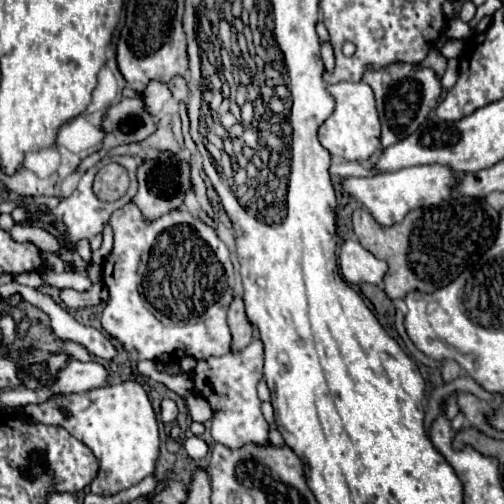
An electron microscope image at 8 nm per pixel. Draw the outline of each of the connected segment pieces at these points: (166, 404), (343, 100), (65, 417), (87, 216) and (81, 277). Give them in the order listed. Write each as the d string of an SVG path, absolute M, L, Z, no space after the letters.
M164 398L162 400L162 422L164 424L172 424L178 416L178 406L172 398Z
M338 82L330 84L328 92L336 100L334 114L320 126L318 138L322 146L346 162L368 160L374 152L380 150L380 118L374 104L374 92L366 82Z
M138 382L104 386L86 394L58 394L42 404L28 404L24 410L34 420L66 428L94 452L100 470L90 490L98 496L118 494L154 472L160 445L158 422L146 390Z
M116 156L114 160L120 162L122 166L126 166L126 170L128 170L128 174L130 174L130 180L132 180L132 186L128 188L128 194L126 194L122 200L116 200L116 202L112 202L112 204L100 202L100 200L94 196L94 192L92 192L94 168L90 168L90 170L86 170L86 172L82 174L76 190L74 190L70 196L66 196L54 210L50 210L58 220L62 220L62 222L68 226L68 236L66 236L68 246L72 246L72 244L74 244L76 240L80 240L80 238L94 238L96 234L100 234L100 232L104 230L104 224L108 224L108 216L112 216L112 212L114 212L116 208L122 208L124 204L128 204L128 202L136 196L136 188L138 188L138 180L136 180L136 160L134 160L132 156Z
M46 268L44 272L40 272L40 276L54 288L72 288L82 292L92 286L90 278L82 272L52 272L50 268Z

